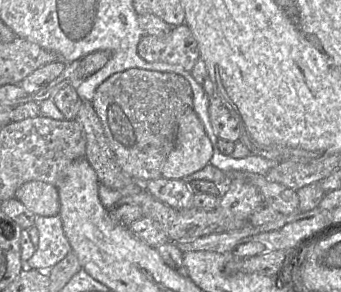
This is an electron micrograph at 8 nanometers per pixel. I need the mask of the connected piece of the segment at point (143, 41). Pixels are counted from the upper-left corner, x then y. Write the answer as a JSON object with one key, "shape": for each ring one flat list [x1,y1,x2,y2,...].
{"shape":[[185,23,172,26,171,31,162,37,144,34,139,40,137,51,147,62,180,65,188,72,191,72,200,57,198,43]]}

